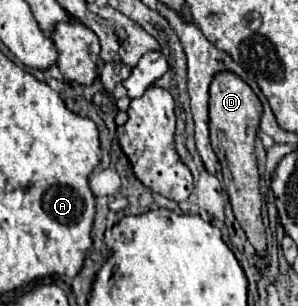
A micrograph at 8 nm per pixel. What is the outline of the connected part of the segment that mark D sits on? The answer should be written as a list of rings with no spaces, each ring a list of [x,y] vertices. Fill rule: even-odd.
[[[221,72],[211,82],[209,90],[209,128],[211,128],[211,146],[223,166],[223,180],[227,186],[227,194],[233,206],[233,214],[241,228],[247,234],[247,240],[253,244],[255,254],[259,258],[267,252],[265,242],[265,226],[261,220],[261,194],[259,194],[259,170],[255,160],[255,138],[261,118],[261,102],[253,94],[253,90],[233,72]]]

